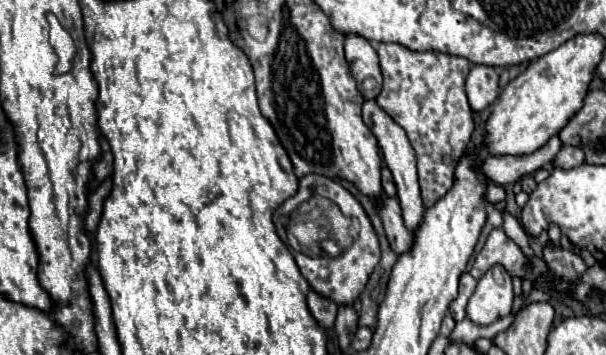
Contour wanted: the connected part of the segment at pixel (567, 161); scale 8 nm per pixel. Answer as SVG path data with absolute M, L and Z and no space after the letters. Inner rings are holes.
M563 146L555 158L555 166L561 166L561 168L575 168L575 166L581 166L583 162L585 162L585 154L577 146Z

